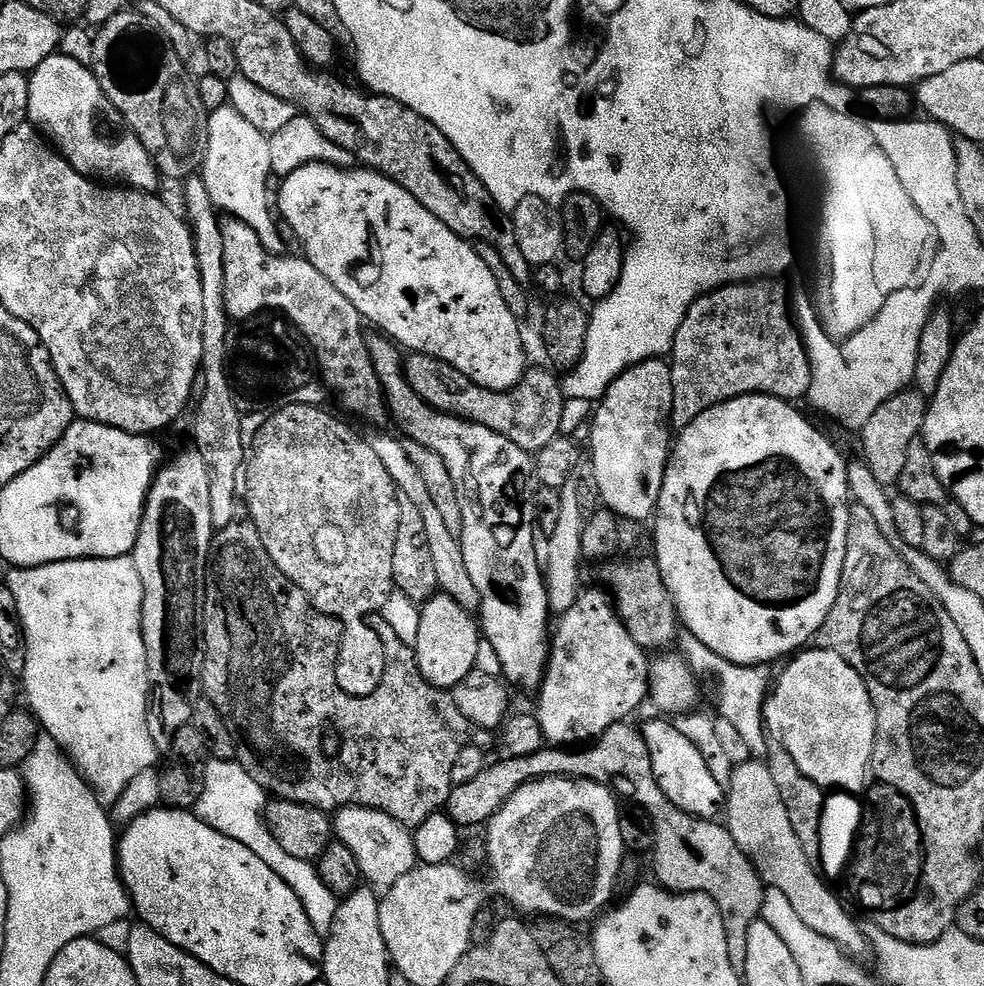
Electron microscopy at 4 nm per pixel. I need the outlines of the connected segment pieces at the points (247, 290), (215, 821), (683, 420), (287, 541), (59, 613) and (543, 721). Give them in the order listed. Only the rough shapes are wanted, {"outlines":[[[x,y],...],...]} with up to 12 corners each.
{"outlines":[[[221,223],[224,309],[285,312],[348,412],[390,413],[360,311],[303,255]],[[209,763],[194,809],[254,850],[298,894],[314,930],[338,898],[315,863],[290,858],[264,824],[264,789],[240,763]],[[768,278],[688,307],[670,424],[739,396],[807,397],[812,360]],[[288,404],[242,500],[322,614],[396,587],[396,483],[348,424]],[[131,555],[11,569],[22,692],[98,802],[156,768]],[[603,587],[559,613],[534,715],[599,738],[649,699],[650,656]]]}

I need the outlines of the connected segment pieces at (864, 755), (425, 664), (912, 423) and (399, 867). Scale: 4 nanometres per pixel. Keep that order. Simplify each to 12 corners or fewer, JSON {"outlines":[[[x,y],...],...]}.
{"outlines":[[[833,651],[795,655],[764,723],[816,779],[852,780],[872,699]],[[454,598],[420,608],[414,655],[436,688],[476,671],[482,629]],[[917,390],[884,400],[862,429],[878,482],[899,485],[929,401]],[[341,807],[334,836],[361,877],[391,888],[418,867],[412,832],[390,814]]]}

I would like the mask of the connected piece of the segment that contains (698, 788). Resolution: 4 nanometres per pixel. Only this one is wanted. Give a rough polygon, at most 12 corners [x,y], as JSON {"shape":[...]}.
{"shape":[[671,719],[642,731],[662,794],[716,820],[726,789]]}

